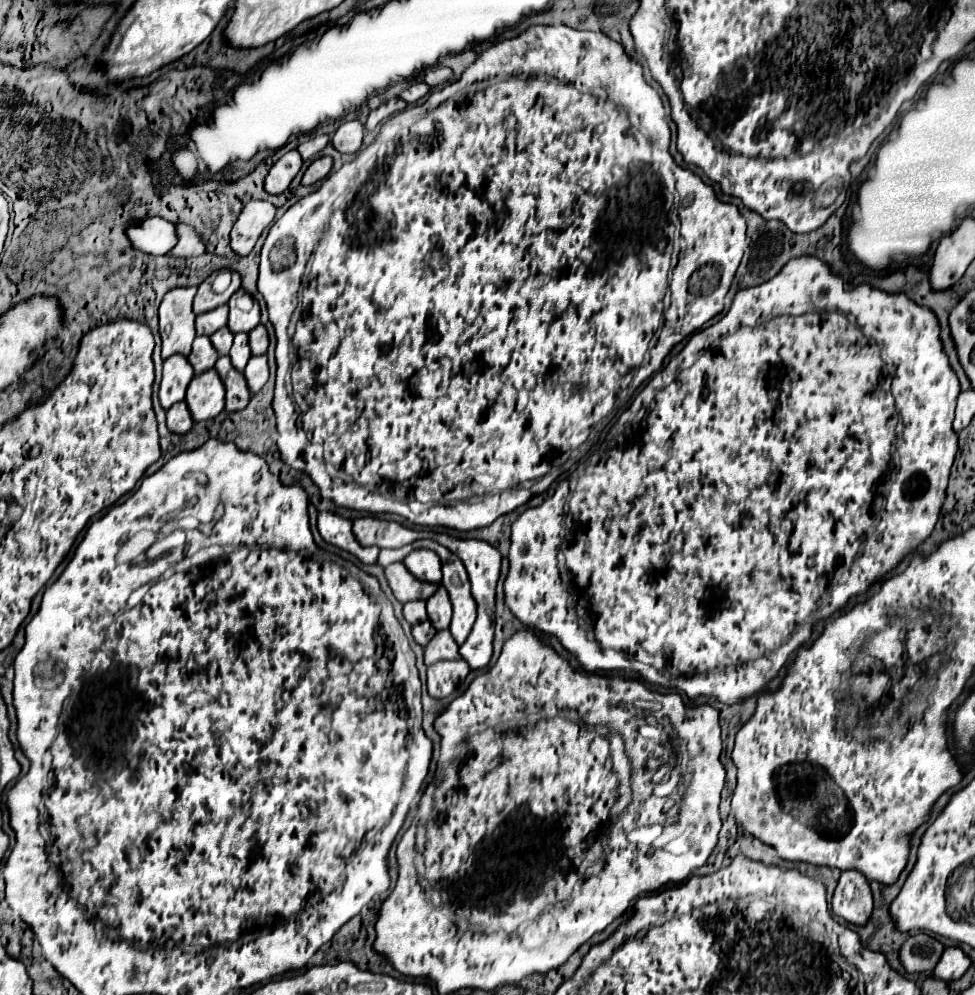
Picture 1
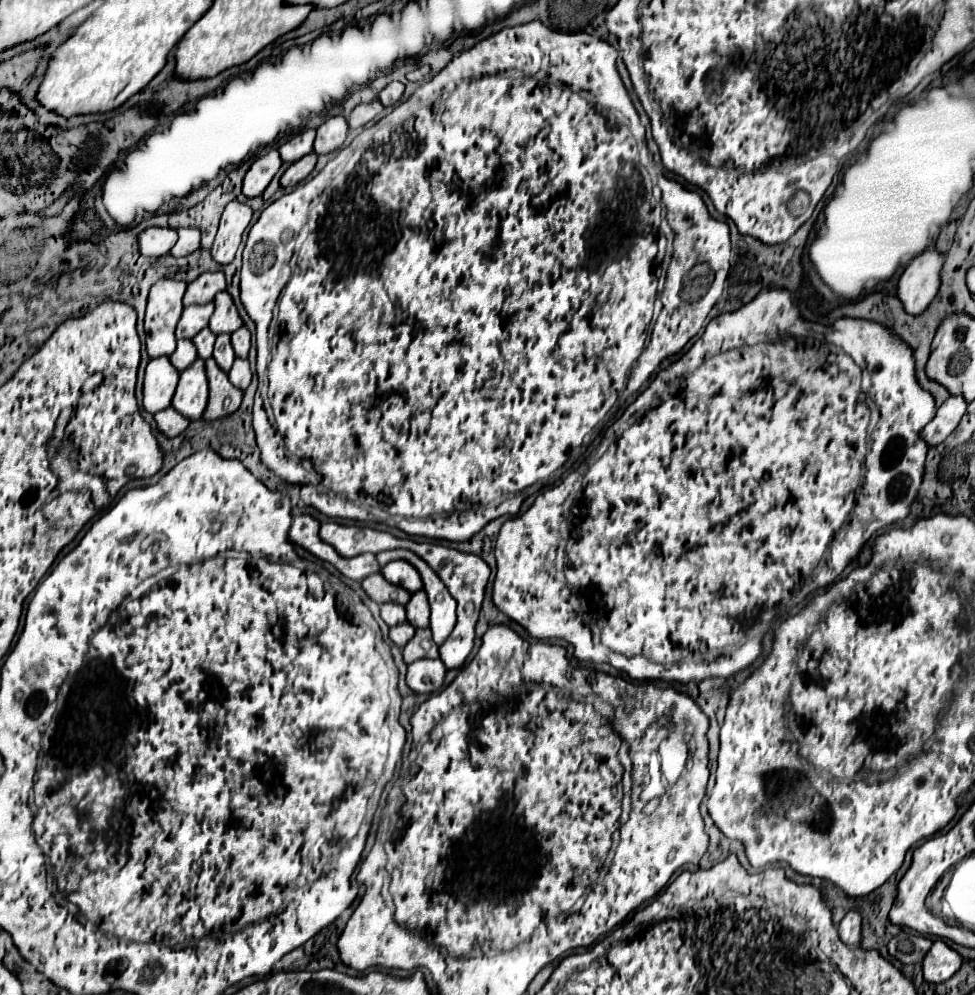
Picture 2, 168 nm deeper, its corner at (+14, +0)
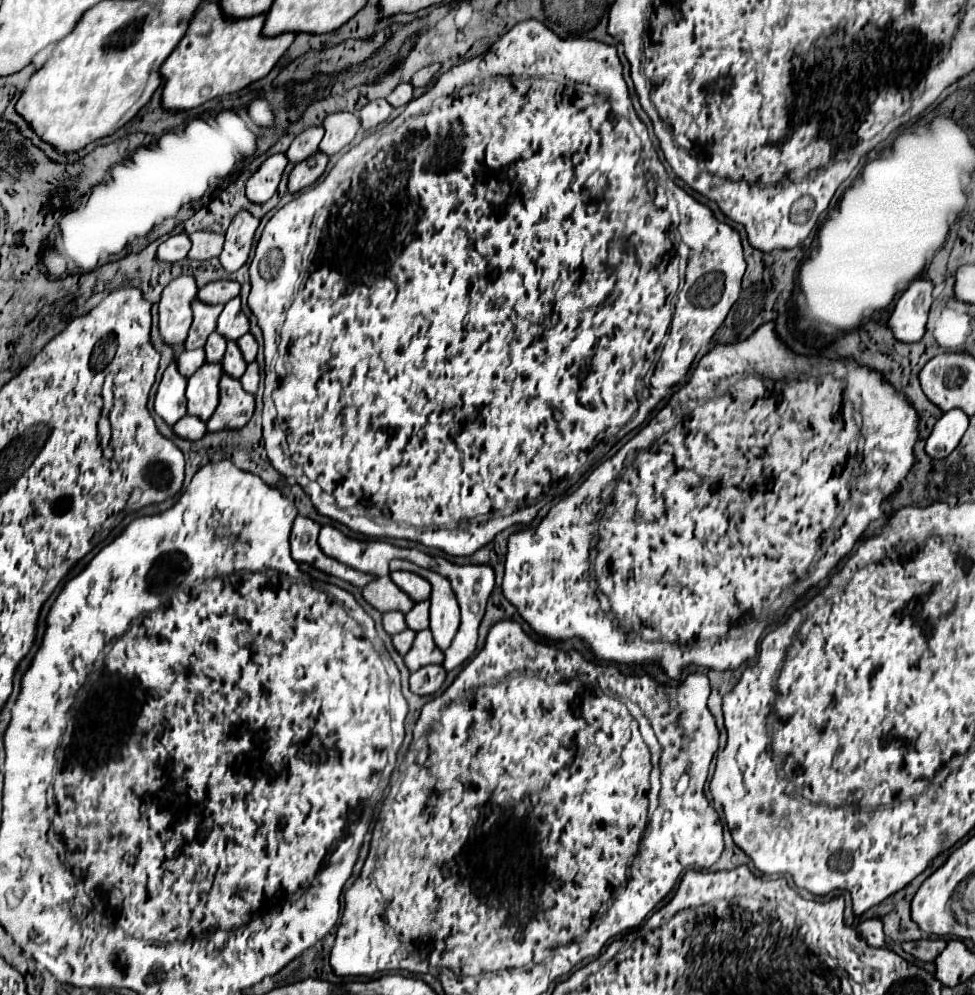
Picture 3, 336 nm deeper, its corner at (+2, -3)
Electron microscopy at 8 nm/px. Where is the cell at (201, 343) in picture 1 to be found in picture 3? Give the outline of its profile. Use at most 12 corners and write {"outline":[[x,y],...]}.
{"outline":[[202,348],[180,352],[176,364],[186,378],[204,364]]}

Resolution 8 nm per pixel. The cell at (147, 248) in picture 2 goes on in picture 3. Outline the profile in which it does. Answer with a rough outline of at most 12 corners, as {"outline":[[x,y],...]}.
{"outline":[[170,236],[158,246],[158,258],[178,262],[188,256],[190,238]]}

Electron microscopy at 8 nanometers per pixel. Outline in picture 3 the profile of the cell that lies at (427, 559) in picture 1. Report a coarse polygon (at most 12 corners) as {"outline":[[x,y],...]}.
{"outline":[[412,572],[390,578],[414,602],[428,600],[430,584]]}

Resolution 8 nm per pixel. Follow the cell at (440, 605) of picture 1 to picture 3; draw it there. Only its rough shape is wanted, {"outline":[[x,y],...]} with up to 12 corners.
{"outline":[[416,602],[404,618],[414,632],[428,628],[430,602]]}

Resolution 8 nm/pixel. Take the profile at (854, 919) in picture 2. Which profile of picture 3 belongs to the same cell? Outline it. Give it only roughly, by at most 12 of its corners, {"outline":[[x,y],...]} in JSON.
{"outline":[[870,918],[858,932],[870,946],[884,946],[882,922]]}

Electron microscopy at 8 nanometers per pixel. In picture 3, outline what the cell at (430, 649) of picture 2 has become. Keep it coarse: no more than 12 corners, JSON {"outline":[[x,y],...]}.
{"outline":[[430,630],[416,634],[404,664],[410,672],[442,664]]}

